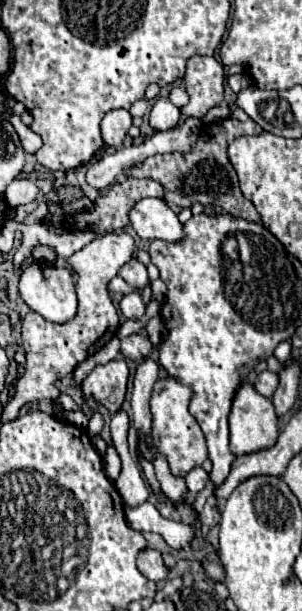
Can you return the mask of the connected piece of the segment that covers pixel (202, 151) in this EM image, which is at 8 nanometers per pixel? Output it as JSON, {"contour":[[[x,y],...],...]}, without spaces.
{"contour":[[[225,118],[211,122],[197,138],[197,142],[187,150],[187,152],[169,152],[169,154],[157,154],[147,158],[141,166],[133,166],[127,170],[127,176],[139,178],[147,176],[151,180],[157,180],[165,192],[167,192],[167,206],[179,214],[183,208],[191,208],[193,202],[201,202],[203,206],[219,206],[231,216],[243,218],[247,222],[259,222],[259,212],[255,206],[243,198],[239,192],[239,182],[235,176],[235,170],[229,162],[227,148],[229,148],[229,138],[239,138],[245,136],[243,122],[235,118]]]}

